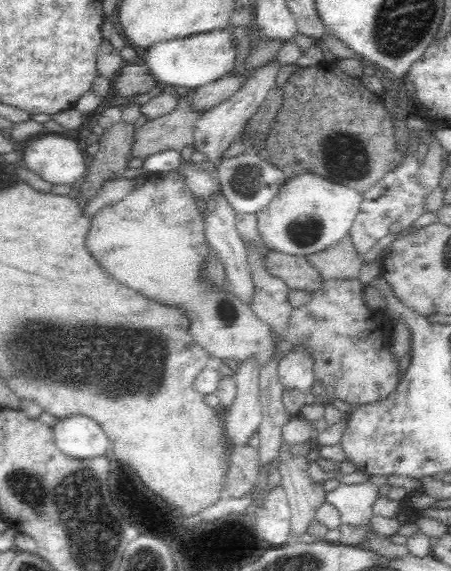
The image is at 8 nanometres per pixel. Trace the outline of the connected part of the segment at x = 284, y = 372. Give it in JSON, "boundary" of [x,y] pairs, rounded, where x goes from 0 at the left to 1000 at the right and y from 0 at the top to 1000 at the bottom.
{"boundary":[[[685,615],[641,616],[619,630],[614,651],[619,669],[630,683],[663,683],[674,690],[690,687],[692,669],[698,667],[694,632]]]}

